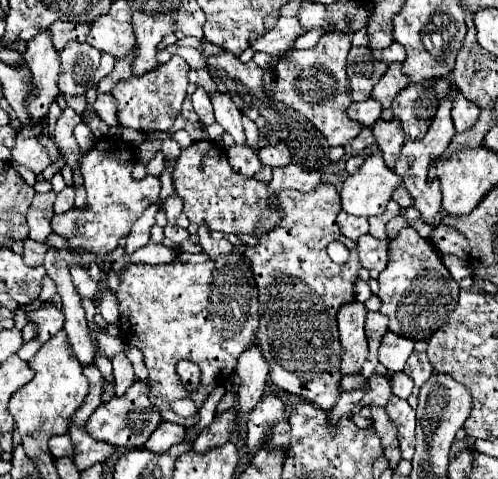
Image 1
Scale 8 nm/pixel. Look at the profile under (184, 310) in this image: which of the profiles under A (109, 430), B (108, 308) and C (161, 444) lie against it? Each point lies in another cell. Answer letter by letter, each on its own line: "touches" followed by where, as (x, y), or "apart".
A: touches (152, 400)
B: touches (118, 307)
C: touches (176, 422)

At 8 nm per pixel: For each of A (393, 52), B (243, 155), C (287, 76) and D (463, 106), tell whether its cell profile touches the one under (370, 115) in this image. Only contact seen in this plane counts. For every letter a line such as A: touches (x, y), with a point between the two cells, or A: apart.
A: apart
B: apart
C: touches (352, 118)
D: apart

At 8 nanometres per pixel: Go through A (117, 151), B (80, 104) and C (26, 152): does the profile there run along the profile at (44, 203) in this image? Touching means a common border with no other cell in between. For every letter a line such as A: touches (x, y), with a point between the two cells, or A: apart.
A: touches (50, 223)
B: apart
C: apart

